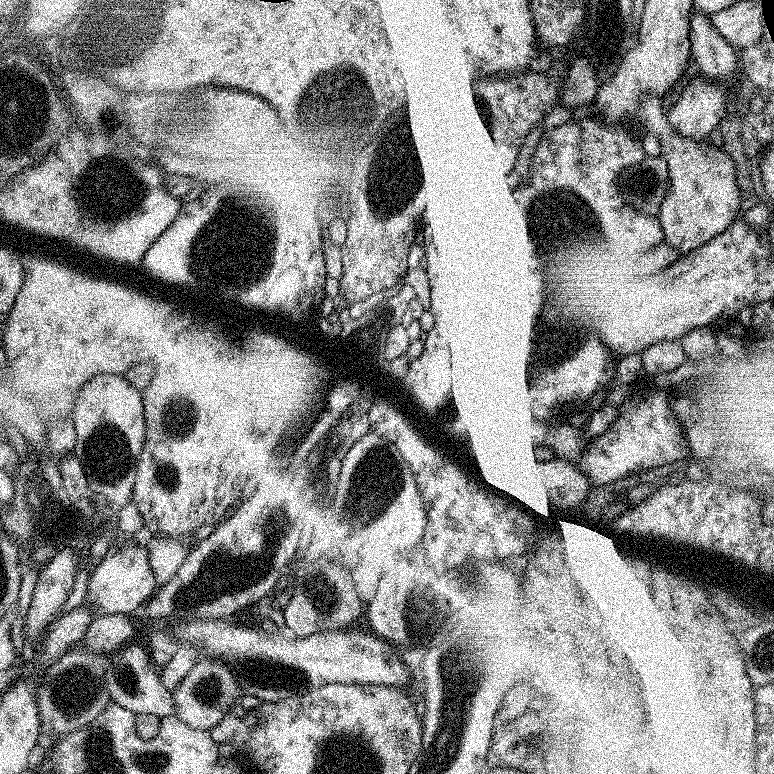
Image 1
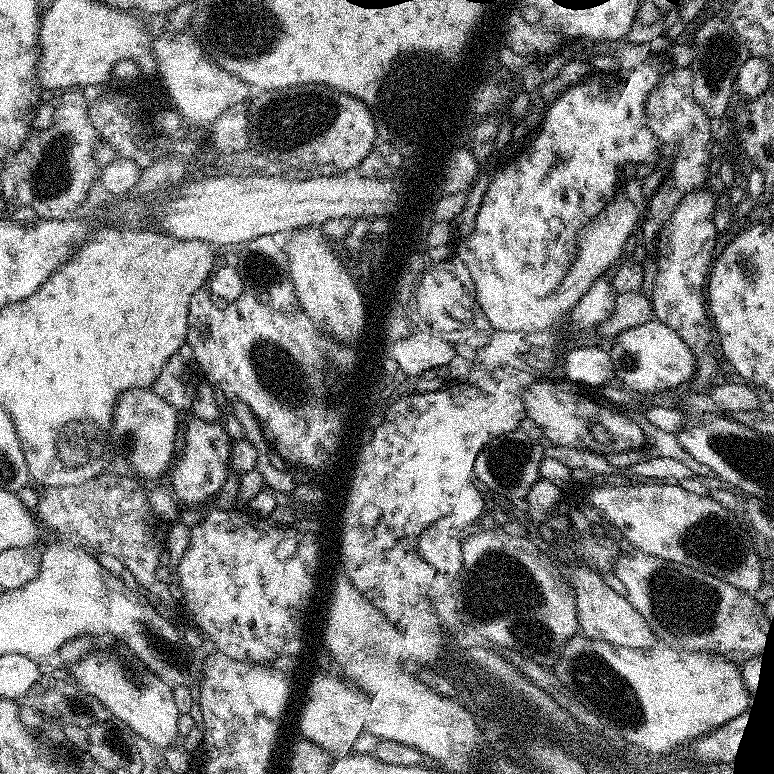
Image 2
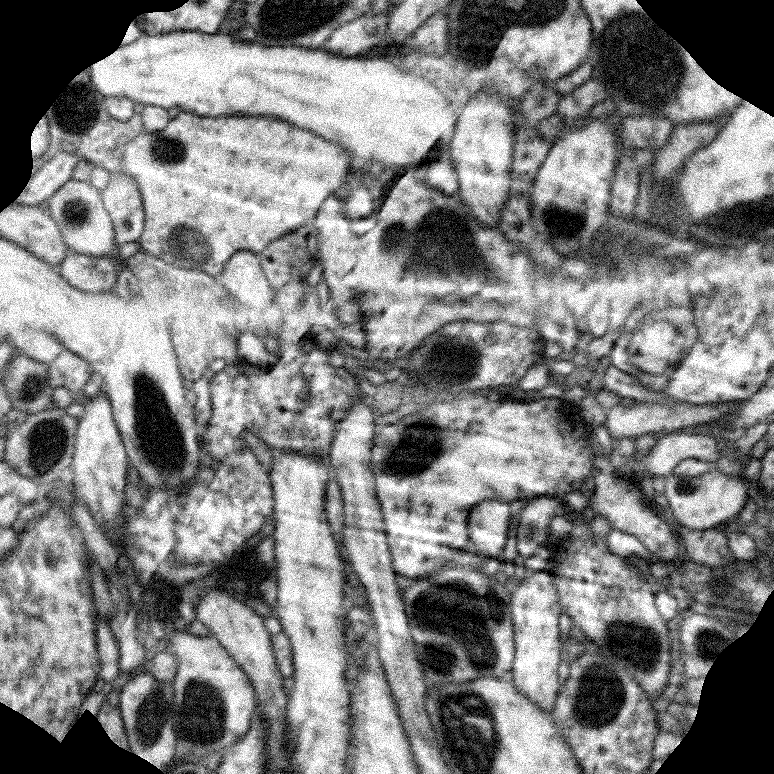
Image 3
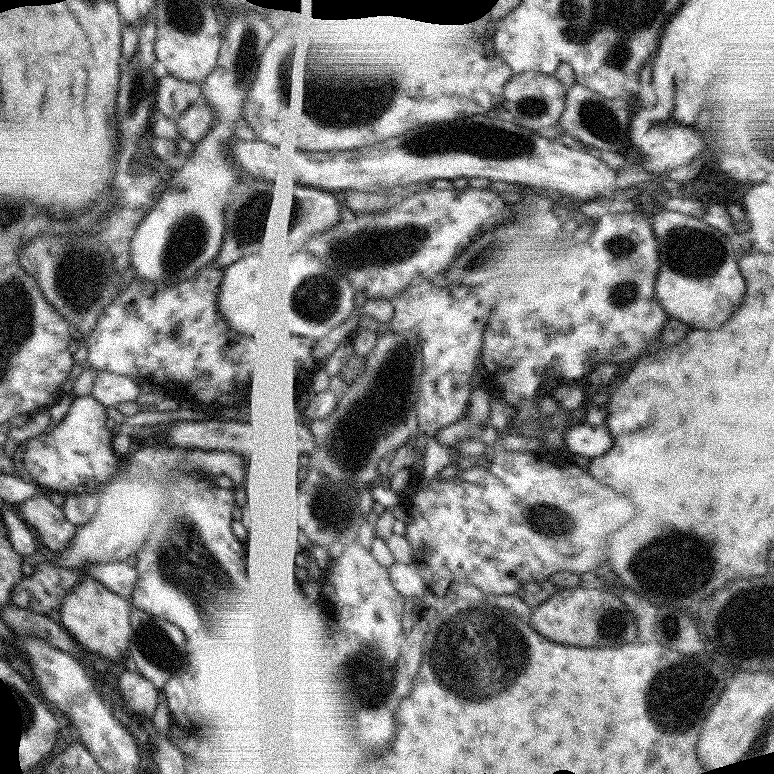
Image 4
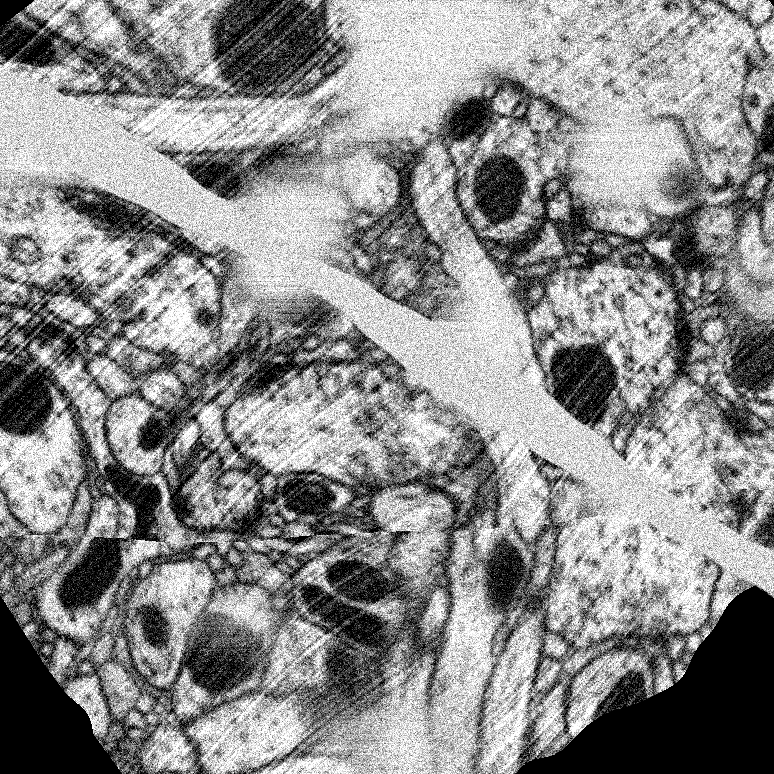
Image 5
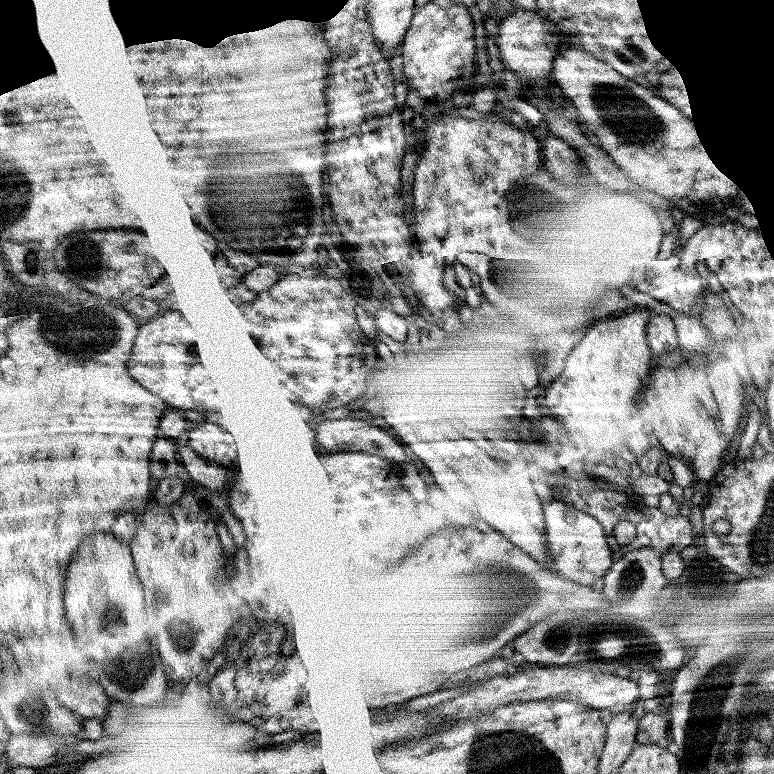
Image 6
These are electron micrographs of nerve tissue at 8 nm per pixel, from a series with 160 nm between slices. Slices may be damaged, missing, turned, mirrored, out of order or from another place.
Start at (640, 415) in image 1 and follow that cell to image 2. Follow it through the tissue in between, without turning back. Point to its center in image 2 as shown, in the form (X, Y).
(559, 407)

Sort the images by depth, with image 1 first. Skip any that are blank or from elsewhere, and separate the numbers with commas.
1, 4, 6, 5, 2, 3

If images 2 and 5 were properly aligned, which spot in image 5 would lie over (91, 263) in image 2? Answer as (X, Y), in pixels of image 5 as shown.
(623, 10)

